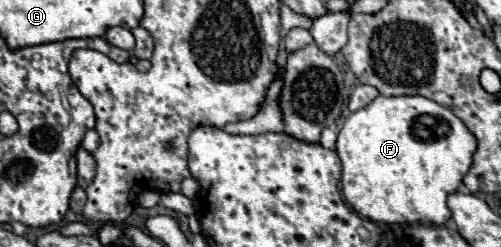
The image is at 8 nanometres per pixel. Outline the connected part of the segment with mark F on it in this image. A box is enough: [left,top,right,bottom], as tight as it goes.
[337,95,477,225]

